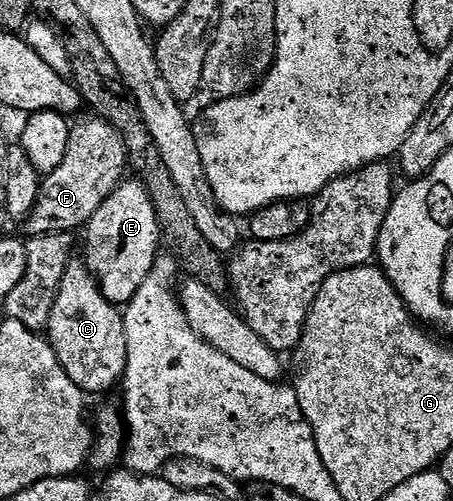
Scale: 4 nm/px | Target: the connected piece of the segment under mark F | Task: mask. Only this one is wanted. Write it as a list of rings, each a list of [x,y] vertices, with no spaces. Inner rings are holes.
[[[76,128],[69,129],[66,156],[62,156],[62,164],[41,181],[36,203],[27,216],[27,233],[31,237],[67,234],[78,231],[79,226],[80,229],[87,227],[94,212],[98,212],[117,186],[125,181],[124,170],[129,169],[129,164],[124,141],[116,130],[109,129],[107,133],[79,134]]]

